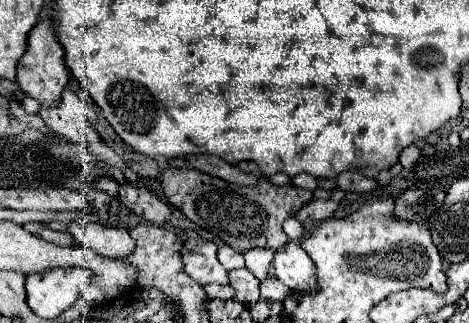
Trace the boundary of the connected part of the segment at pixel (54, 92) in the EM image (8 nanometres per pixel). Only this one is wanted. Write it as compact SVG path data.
M50 19L40 21L28 33L28 49L26 49L26 55L18 63L16 83L28 97L36 99L42 107L56 107L62 101L62 91L70 83L70 75L64 63L64 49L54 35L54 27Z

